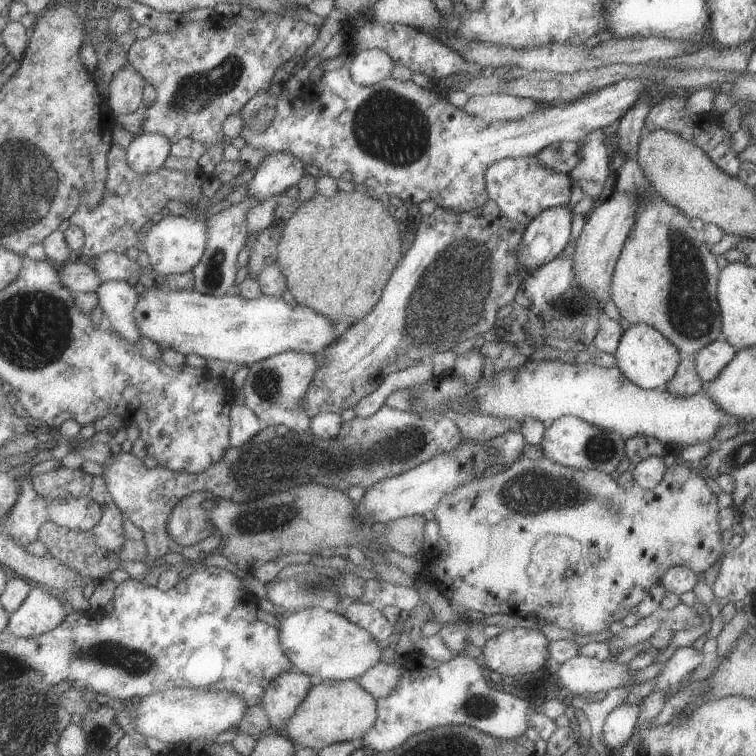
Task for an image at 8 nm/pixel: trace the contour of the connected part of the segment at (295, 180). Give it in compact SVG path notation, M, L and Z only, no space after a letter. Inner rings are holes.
M274 152L266 157L255 177L248 183L248 196L261 203L276 194L284 195L288 188L298 186L310 171L296 154Z

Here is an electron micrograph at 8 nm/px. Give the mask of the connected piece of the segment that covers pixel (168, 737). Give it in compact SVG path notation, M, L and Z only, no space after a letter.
M178 687L151 694L142 699L137 708L129 708L133 715L133 726L146 740L160 738L164 742L177 745L192 739L211 740L230 730L240 728L242 720L248 716L250 704L236 692L230 690L208 690L196 687Z

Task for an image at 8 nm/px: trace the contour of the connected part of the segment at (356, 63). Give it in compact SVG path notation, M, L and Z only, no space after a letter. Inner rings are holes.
M380 48L366 50L354 58L351 71L354 80L362 86L374 86L392 77L396 61L386 50Z

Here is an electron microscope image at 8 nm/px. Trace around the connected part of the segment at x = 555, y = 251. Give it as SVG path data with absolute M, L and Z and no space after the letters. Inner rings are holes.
M566 206L548 208L528 225L518 258L531 271L554 260L570 242L570 224L574 216Z

